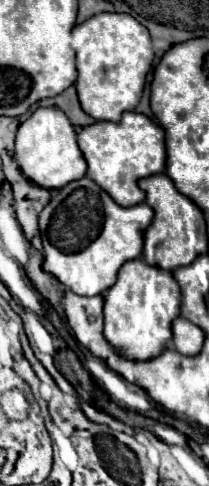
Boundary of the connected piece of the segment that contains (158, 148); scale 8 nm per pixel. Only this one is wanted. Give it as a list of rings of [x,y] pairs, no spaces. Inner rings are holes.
[[[124,112],[120,122],[96,122],[78,134],[78,146],[88,162],[88,178],[96,180],[120,206],[136,206],[146,194],[140,190],[138,180],[160,174],[166,168],[164,130],[148,116],[138,112]]]

